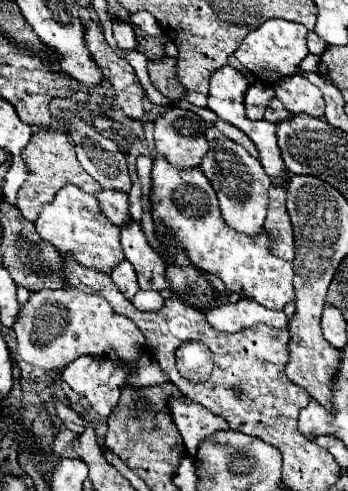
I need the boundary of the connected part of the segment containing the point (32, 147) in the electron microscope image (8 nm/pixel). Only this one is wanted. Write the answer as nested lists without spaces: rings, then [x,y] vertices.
[[[35,131],[27,149],[23,151],[23,159],[29,165],[29,177],[27,181],[21,185],[19,193],[17,193],[17,209],[23,213],[23,217],[27,221],[35,221],[39,215],[39,209],[45,203],[51,203],[55,193],[65,187],[67,183],[77,185],[79,189],[97,195],[101,191],[99,183],[95,183],[95,179],[91,179],[91,175],[87,175],[83,171],[83,167],[77,161],[75,155],[75,143],[71,143],[71,139],[65,133],[57,133],[57,131]]]

